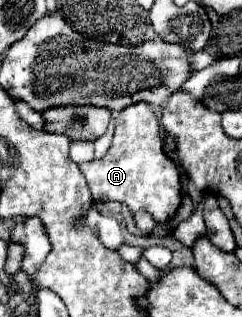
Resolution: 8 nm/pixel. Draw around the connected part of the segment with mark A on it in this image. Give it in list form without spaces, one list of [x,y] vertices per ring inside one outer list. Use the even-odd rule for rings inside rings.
[[[146,103],[126,107],[116,117],[114,143],[100,161],[78,165],[88,181],[94,201],[120,201],[132,213],[148,211],[156,223],[166,223],[174,217],[182,203],[182,185],[176,163],[164,155],[160,139],[160,121],[156,111]]]

